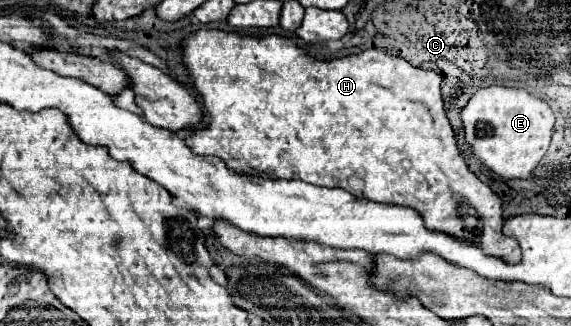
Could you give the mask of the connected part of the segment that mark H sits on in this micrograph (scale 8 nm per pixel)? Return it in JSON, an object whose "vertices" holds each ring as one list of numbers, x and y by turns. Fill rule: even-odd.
{"vertices":[[199,30,191,36,187,36,183,44,183,62,193,78,195,88,203,96,205,110,211,116,211,124,203,130,195,130,193,136,189,136,185,142,187,146,201,156,217,156,221,158,227,168,231,168,237,174,245,176,261,176,261,178,271,178,271,180,305,180,315,186,325,186,325,188,343,188,349,194,355,194,357,198,367,198,371,202,383,202,383,204,397,204,397,206,407,206,413,208,417,214,421,214,425,228,427,230,439,230,443,234,449,234,461,242,475,244,479,246,485,254,501,258,507,264,521,262,521,250,517,246,517,240,511,236,503,234,503,202,501,198,487,186,483,184,465,164,457,140,453,136,453,128,449,124,449,118,443,110,443,98,441,98,441,78,435,72,427,72,421,68,411,66,407,60,401,56,393,56,383,50,365,50,355,56,345,56,337,58,331,62,317,62,309,58,301,48,297,48,291,40,283,36,265,36,265,38,253,38,253,36,239,36,239,34,227,34,221,30],[459,208,469,208,469,212,459,212]]}

